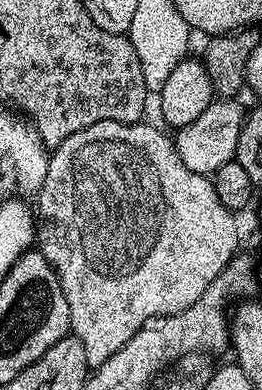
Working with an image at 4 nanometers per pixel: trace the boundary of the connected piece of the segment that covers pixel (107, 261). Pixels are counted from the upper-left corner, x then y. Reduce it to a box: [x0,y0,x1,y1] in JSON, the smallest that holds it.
[36,121,239,367]

